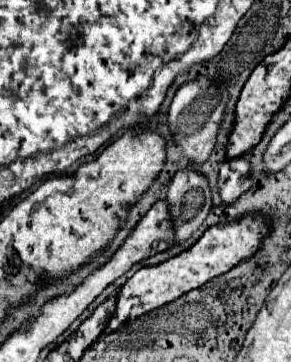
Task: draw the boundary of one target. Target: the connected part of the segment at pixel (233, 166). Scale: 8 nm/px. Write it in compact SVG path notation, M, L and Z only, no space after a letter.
M239 156L233 160L225 160L219 170L219 196L223 204L235 202L245 190L249 190L249 162L247 158Z

